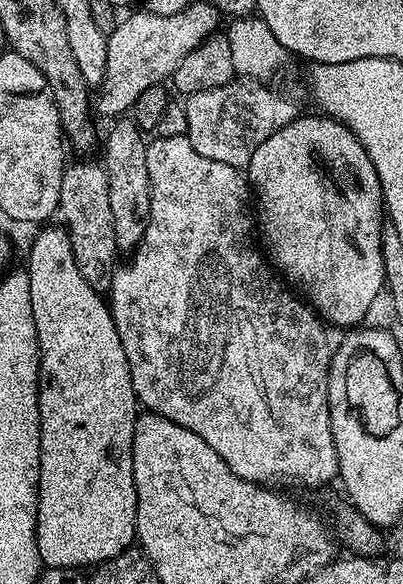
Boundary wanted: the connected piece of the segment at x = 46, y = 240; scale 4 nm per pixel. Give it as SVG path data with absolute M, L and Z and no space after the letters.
M47 224L31 242L31 251L27 254L27 279L29 280L29 300L33 304L33 320L37 328L39 341L39 503L37 504L37 548L39 561L44 567L70 566L72 568L94 568L101 562L107 562L122 550L128 549L136 541L135 513L137 512L137 492L133 480L133 436L137 417L137 399L133 392L133 380L129 372L129 360L125 360L125 348L121 344L121 336L117 336L117 328L113 324L111 307L104 295L95 290L81 276L81 268L77 268L77 260L73 256L73 244L66 229L62 225Z

